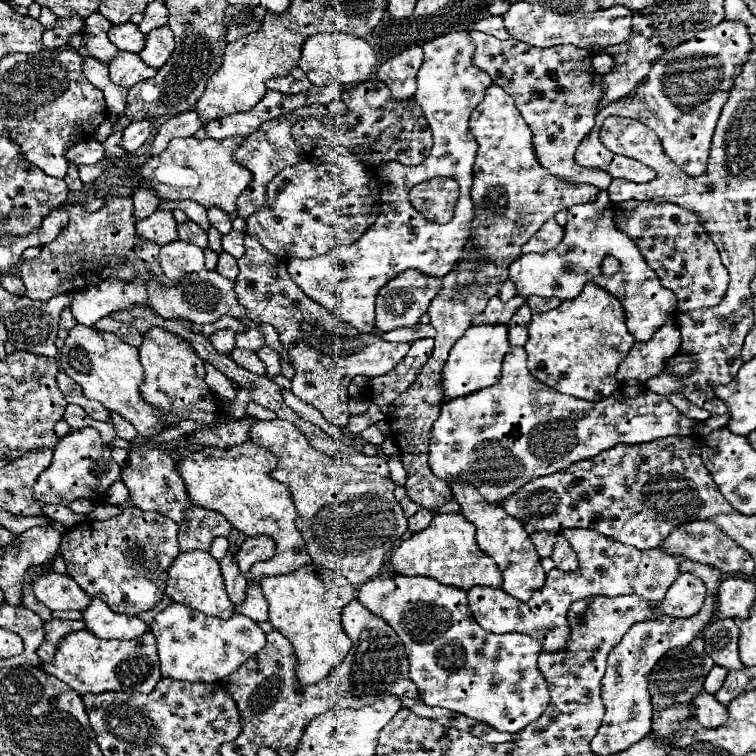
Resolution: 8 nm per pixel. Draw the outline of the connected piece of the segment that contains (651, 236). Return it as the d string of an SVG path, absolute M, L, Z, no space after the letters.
M626 202L616 208L618 228L624 230L638 246L644 260L660 276L664 288L672 290L678 298L678 312L692 312L718 306L728 288L728 270L720 262L716 244L700 224L696 212L676 208L676 204L654 202Z

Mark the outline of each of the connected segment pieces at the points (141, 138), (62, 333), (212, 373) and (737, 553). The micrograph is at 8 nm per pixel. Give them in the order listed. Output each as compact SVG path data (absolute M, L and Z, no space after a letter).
M144 118L144 120L136 120L130 126L124 128L124 140L122 140L122 148L128 150L128 154L136 152L152 134L154 128L154 120Z
M66 308L66 310L62 312L62 318L60 318L60 330L58 330L58 336L60 336L60 338L66 338L68 332L70 332L76 324L78 324L78 322L76 322L76 318L72 316L72 310Z
M204 362L204 367L206 370L206 376L204 380L206 380L208 388L210 388L212 392L216 392L216 394L224 396L226 400L236 400L236 394L238 390L236 383L230 380L228 376L225 376L219 372L209 362Z
M690 522L690 524L684 524L684 526L676 528L668 536L668 540L664 540L664 544L660 548L664 548L666 552L672 552L672 554L688 556L690 560L696 560L696 562L714 564L726 576L732 576L732 574L752 576L754 574L754 560L752 560L752 556L742 546L738 546L732 538L724 536L720 532L720 528L716 528L716 524L712 524L712 522Z

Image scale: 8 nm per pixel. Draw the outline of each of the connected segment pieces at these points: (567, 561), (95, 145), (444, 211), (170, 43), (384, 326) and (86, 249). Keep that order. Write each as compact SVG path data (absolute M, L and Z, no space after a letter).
M560 532L556 534L556 544L554 544L552 560L554 560L556 568L560 568L560 570L564 570L564 572L572 572L572 570L578 568L576 552L572 550L572 546L568 544L568 540L564 540L564 536L562 536Z
M90 138L90 140L84 140L82 144L76 144L72 146L68 152L66 152L68 160L74 162L74 164L98 164L102 158L104 158L104 148L102 144L96 140L96 138Z
M432 178L424 184L416 184L410 190L414 208L424 214L426 220L446 224L454 216L454 206L458 200L458 188L452 178Z
M160 26L160 28L152 30L150 34L146 34L146 46L138 56L148 66L160 68L162 64L166 64L172 50L174 50L174 34L168 26Z
M410 270L410 272L398 274L394 280L384 284L380 288L378 296L376 296L376 328L380 332L388 332L388 330L394 330L394 328L418 324L420 316L428 310L430 300L436 296L436 292L440 288L442 288L442 280L440 278L424 276L418 270Z
M114 198L110 200L104 208L96 210L96 212L88 212L84 208L82 202L74 200L66 204L68 208L68 216L70 222L68 226L62 230L62 234L56 238L56 242L50 242L46 246L42 246L42 252L38 258L34 260L24 260L22 268L20 268L20 278L26 286L26 296L32 300L48 300L56 294L64 294L64 292L76 292L82 290L86 286L98 284L100 280L106 280L108 276L118 276L122 280L130 280L134 276L146 276L148 272L152 272L154 276L158 276L164 284L170 284L168 278L164 278L158 254L160 254L160 244L152 244L150 240L138 240L136 230L134 230L134 220L132 220L132 198Z

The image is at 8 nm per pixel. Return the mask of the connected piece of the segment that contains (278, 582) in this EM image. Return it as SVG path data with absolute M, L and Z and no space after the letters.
M306 564L282 576L264 576L260 586L270 604L272 626L294 646L298 680L302 684L316 684L326 678L350 650L350 638L340 624L340 616L344 606L356 598L354 586L340 572L316 564Z

